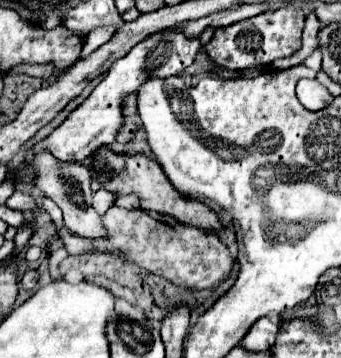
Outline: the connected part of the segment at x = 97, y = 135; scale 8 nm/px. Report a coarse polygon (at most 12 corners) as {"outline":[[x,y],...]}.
{"outline":[[179,26],[115,60],[59,128],[27,150],[81,162],[111,146],[123,98],[181,74],[201,50]]}

